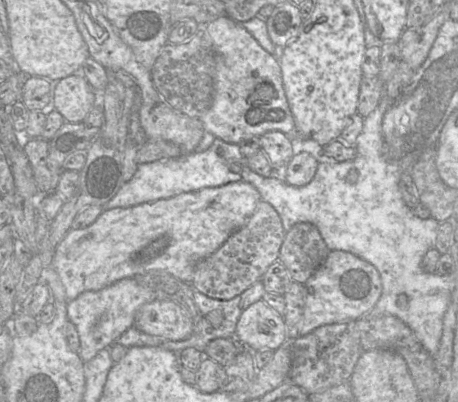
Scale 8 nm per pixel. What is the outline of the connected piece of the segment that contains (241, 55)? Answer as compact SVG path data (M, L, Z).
M229 16L210 21L206 30L215 53L215 77L211 107L198 118L204 130L237 145L248 137L260 137L269 131L283 132L296 141L299 136L285 95L279 60Z

